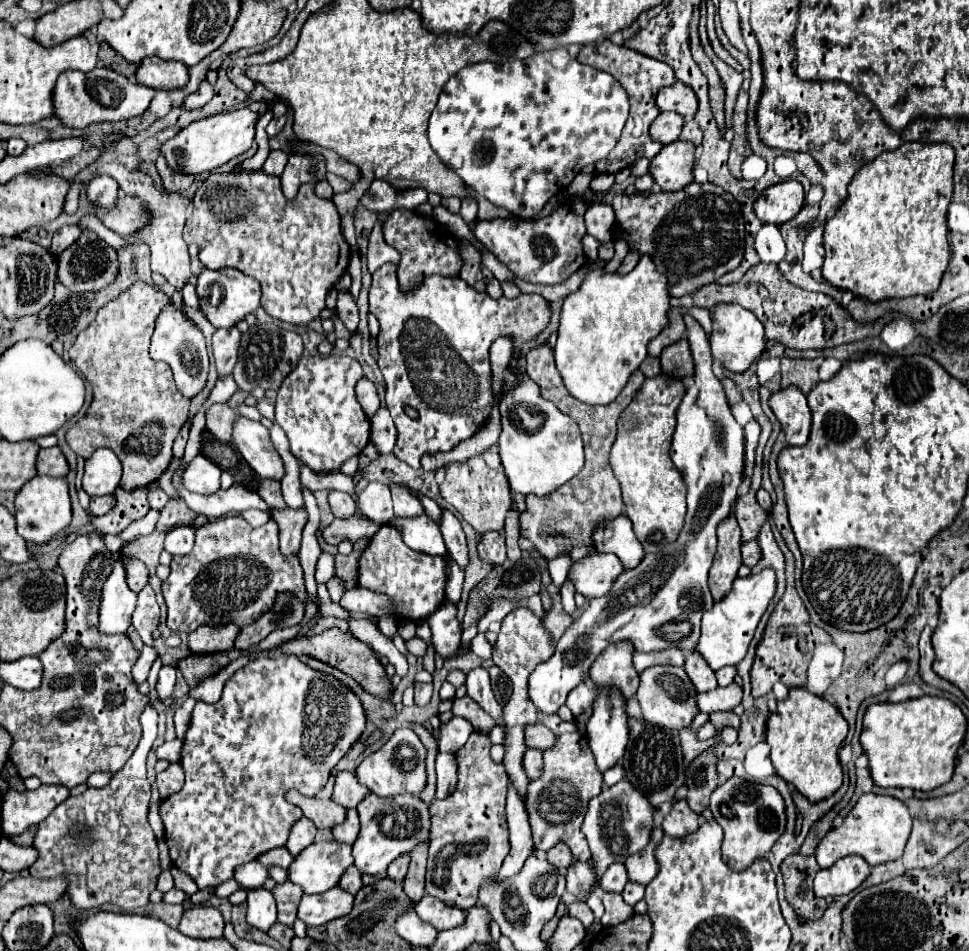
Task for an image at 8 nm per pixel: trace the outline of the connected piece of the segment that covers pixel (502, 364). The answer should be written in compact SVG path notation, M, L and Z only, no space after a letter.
M510 336L498 338L490 348L490 366L492 366L492 392L502 390L502 380L506 374L506 366L514 358L514 340Z

